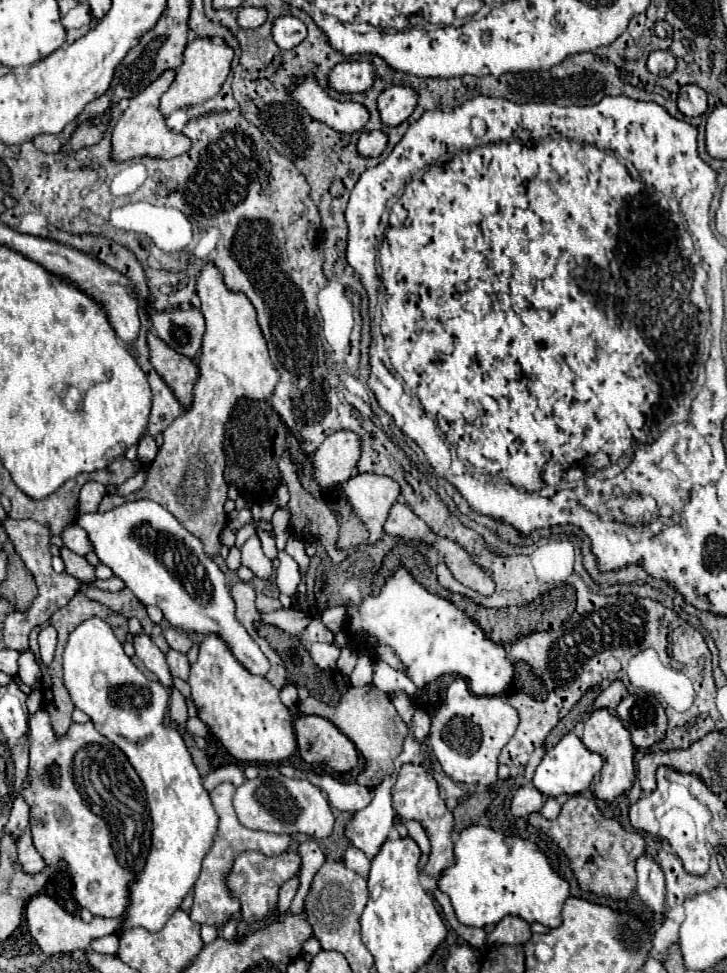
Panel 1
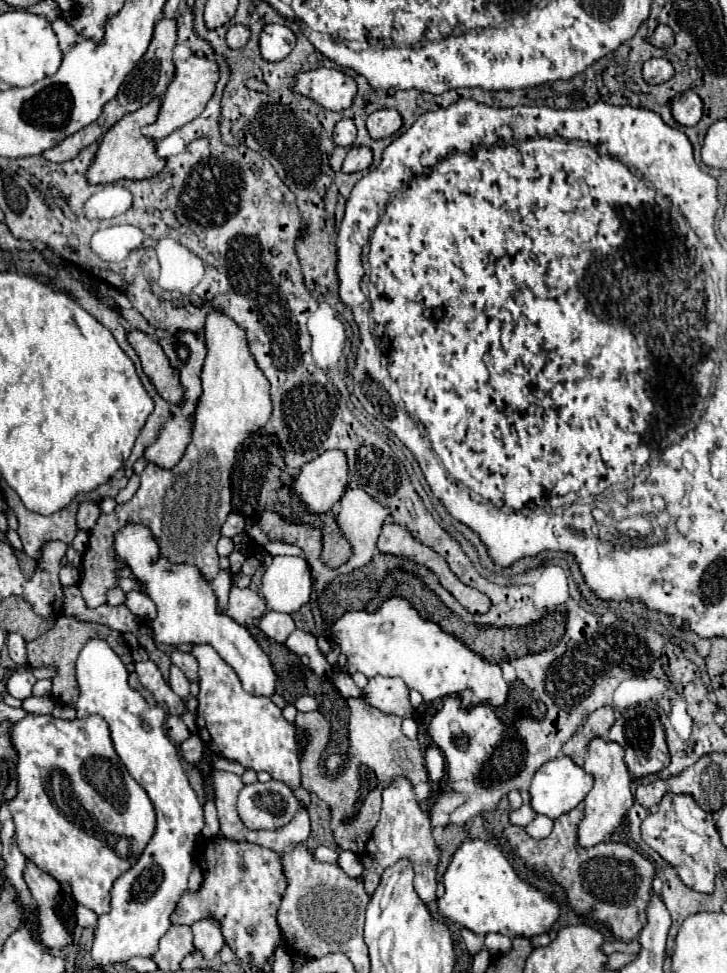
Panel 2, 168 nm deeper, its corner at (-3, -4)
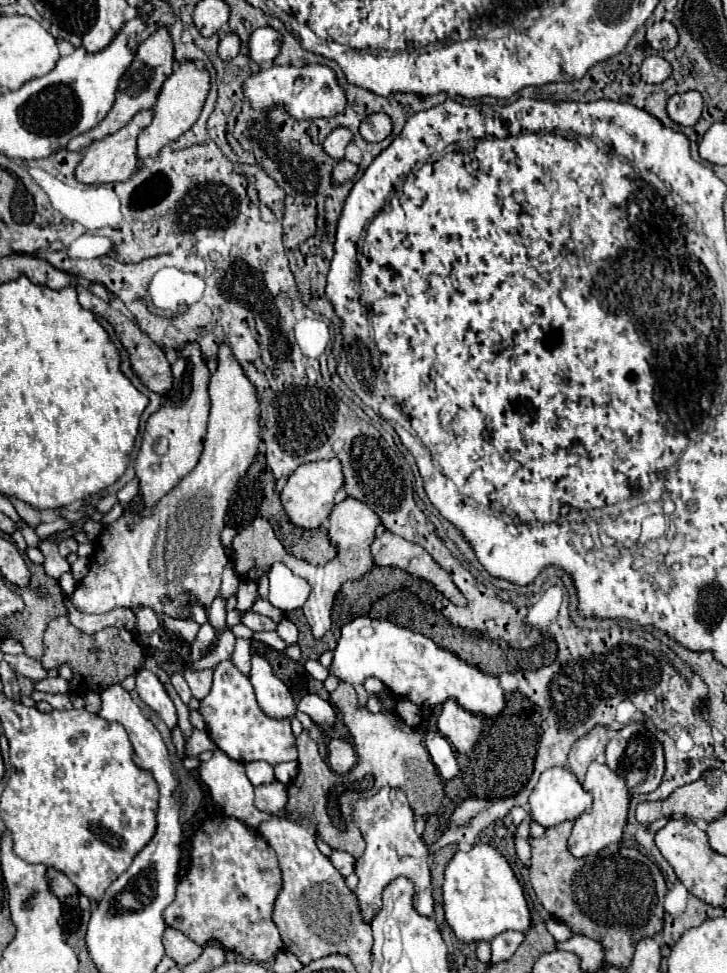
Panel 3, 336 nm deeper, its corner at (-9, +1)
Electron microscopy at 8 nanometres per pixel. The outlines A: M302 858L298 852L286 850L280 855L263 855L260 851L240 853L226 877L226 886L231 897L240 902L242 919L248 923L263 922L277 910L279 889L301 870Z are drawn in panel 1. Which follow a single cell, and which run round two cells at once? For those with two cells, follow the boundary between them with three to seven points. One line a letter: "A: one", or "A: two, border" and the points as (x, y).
A: one

